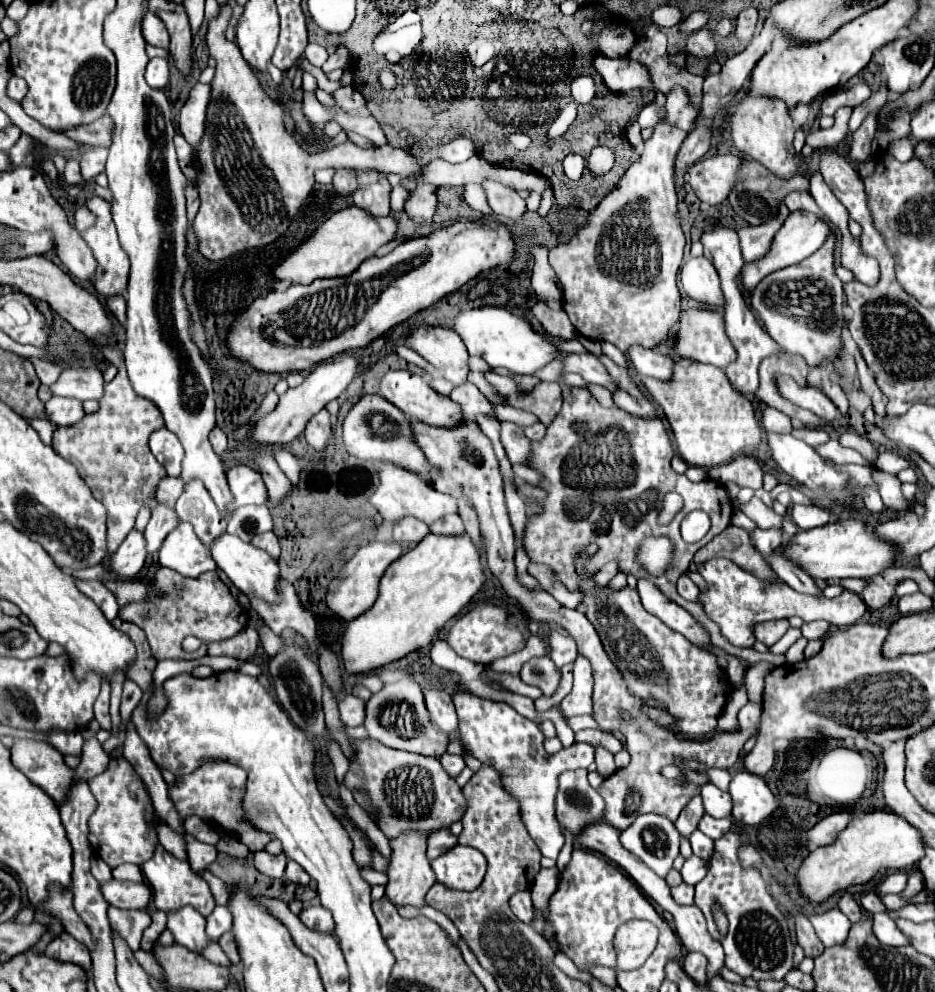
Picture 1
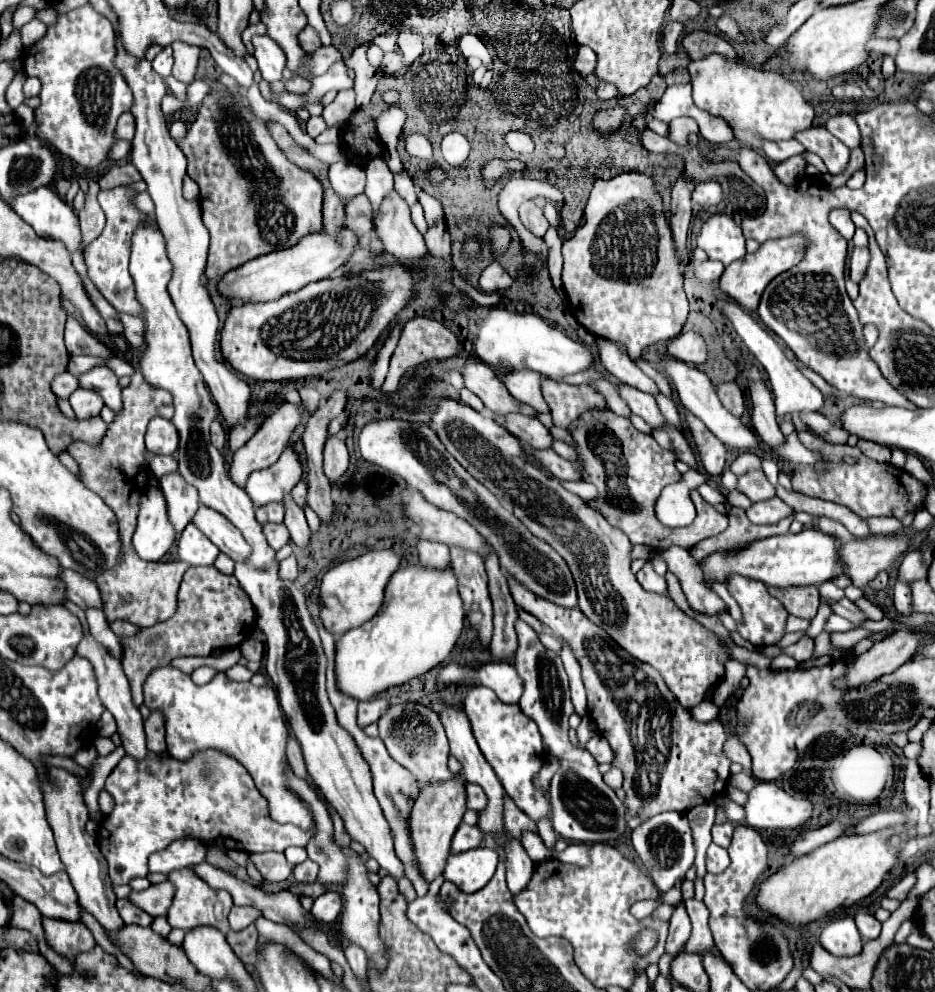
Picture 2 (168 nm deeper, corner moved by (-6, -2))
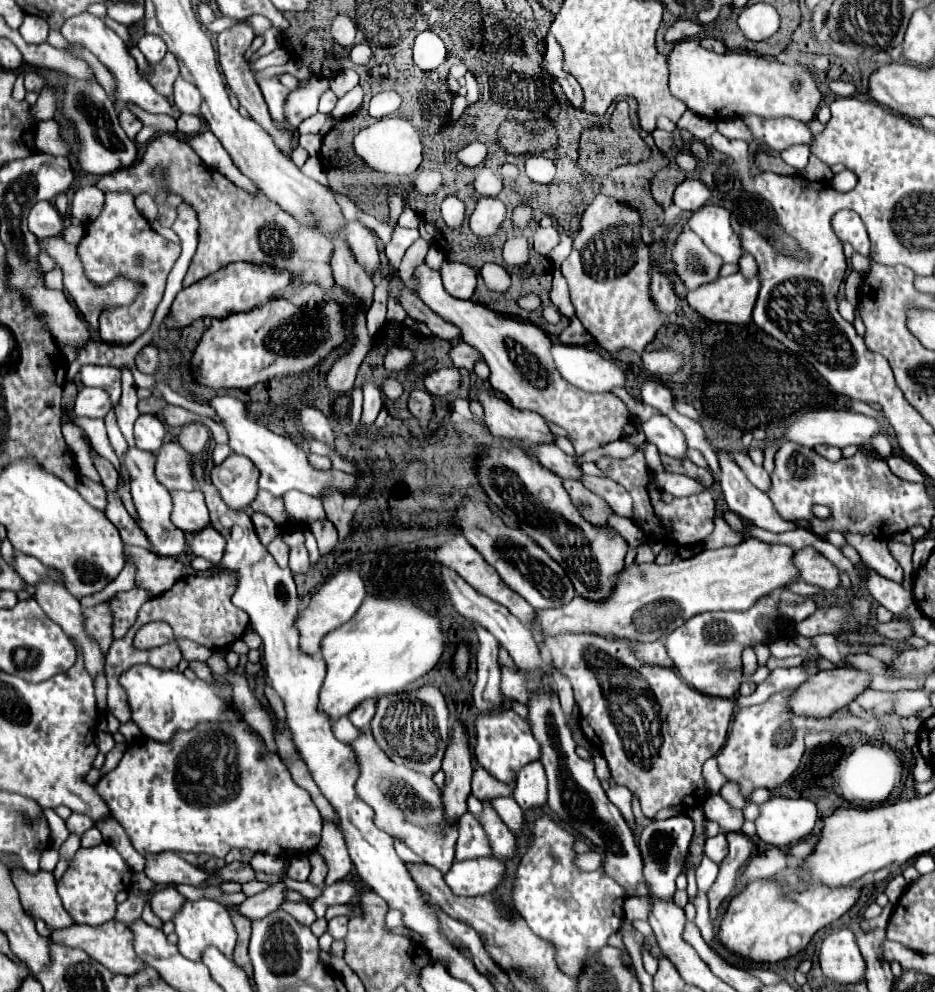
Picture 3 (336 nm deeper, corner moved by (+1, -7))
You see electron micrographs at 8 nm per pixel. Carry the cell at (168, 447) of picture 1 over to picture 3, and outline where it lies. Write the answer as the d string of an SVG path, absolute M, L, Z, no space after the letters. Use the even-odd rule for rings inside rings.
M141 414L135 420L133 436L135 436L137 448L157 452L161 448L163 440L165 440L165 426L163 426L163 422L157 416L153 416L153 414Z

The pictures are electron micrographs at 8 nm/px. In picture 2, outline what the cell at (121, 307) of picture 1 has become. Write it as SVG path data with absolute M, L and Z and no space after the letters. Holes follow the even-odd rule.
M120 313L120 321L122 321L122 325L124 325L124 333L122 333L124 339L126 339L132 347L140 349L140 347L142 347L142 335L144 335L144 321L142 321L142 317Z

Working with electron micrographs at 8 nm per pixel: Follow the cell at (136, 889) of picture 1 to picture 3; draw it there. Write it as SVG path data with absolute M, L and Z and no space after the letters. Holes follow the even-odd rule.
M175 888L159 890L151 898L151 908L163 922L171 920L177 914L177 908L181 908L181 904L185 904L185 896L181 896Z

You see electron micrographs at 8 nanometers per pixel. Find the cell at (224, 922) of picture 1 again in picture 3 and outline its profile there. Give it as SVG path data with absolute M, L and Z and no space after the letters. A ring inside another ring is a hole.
M277 882L273 886L269 886L267 890L245 898L245 902L239 906L241 914L255 920L255 918L263 918L267 914L271 914L273 910L277 910L283 902L287 902L287 886L283 882Z

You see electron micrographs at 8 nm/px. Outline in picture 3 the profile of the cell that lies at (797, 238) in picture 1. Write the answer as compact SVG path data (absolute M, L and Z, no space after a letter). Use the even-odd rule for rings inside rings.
M741 272L733 274L733 276L721 276L717 282L711 284L703 284L697 290L691 290L685 298L687 304L705 320L709 322L719 322L719 324L747 324L751 320L751 312L755 306L755 298L759 292L759 278L751 278L745 280L745 276Z

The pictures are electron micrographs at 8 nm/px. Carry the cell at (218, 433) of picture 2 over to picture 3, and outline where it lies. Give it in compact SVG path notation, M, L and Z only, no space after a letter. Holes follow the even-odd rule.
M193 422L193 424L187 424L187 426L181 428L177 440L187 452L199 454L205 448L207 440L209 440L209 430L207 430L207 426Z

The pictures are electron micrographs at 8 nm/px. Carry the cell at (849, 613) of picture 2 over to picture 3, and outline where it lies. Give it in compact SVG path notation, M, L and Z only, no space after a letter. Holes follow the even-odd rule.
M893 618L889 624L875 624L873 630L885 638L899 640L899 642L905 642L909 636L913 636L913 628L907 618Z

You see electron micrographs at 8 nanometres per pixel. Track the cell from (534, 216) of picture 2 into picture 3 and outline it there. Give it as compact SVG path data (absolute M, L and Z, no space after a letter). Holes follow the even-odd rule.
M537 228L533 232L533 248L539 252L539 254L549 254L555 246L559 244L559 230L555 228Z

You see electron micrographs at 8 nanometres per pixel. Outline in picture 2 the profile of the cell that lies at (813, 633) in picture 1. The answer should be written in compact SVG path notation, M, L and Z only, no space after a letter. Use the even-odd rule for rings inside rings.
M830 615L826 619L826 625L824 625L824 631L826 633L836 633L836 631L848 631L848 629L854 629L856 625L850 623L848 619L840 617L840 615Z

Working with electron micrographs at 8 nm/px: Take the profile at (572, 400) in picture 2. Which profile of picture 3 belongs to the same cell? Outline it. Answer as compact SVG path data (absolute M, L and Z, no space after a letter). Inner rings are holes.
M421 264L413 276L419 284L419 298L433 312L457 324L463 330L463 342L475 346L483 354L491 370L489 382L493 390L505 396L513 404L513 408L533 410L541 414L547 422L567 430L577 454L605 446L607 442L615 442L623 436L625 424L633 420L625 402L615 394L587 394L577 386L569 384L565 378L561 378L553 364L553 342L547 332L535 328L535 324L525 320L499 318L485 306L475 304L473 300L459 300L449 296L443 290L441 276L435 270L427 268L427 264Z

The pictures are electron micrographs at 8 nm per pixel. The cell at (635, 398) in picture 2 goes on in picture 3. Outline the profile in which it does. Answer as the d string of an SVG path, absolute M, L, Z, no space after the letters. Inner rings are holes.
M653 416L651 420L643 422L641 428L647 440L653 442L661 454L667 454L675 460L687 460L687 440L667 416Z

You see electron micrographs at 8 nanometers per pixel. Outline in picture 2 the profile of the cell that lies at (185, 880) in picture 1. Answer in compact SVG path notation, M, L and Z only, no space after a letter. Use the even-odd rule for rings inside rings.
M174 869L168 873L168 881L176 887L174 893L174 901L172 907L168 911L168 921L172 927L190 931L198 925L210 925L216 927L220 931L228 931L228 911L232 907L232 897L228 895L228 891L216 891L212 887L208 887L208 883L204 883L198 875L194 875L192 869Z

